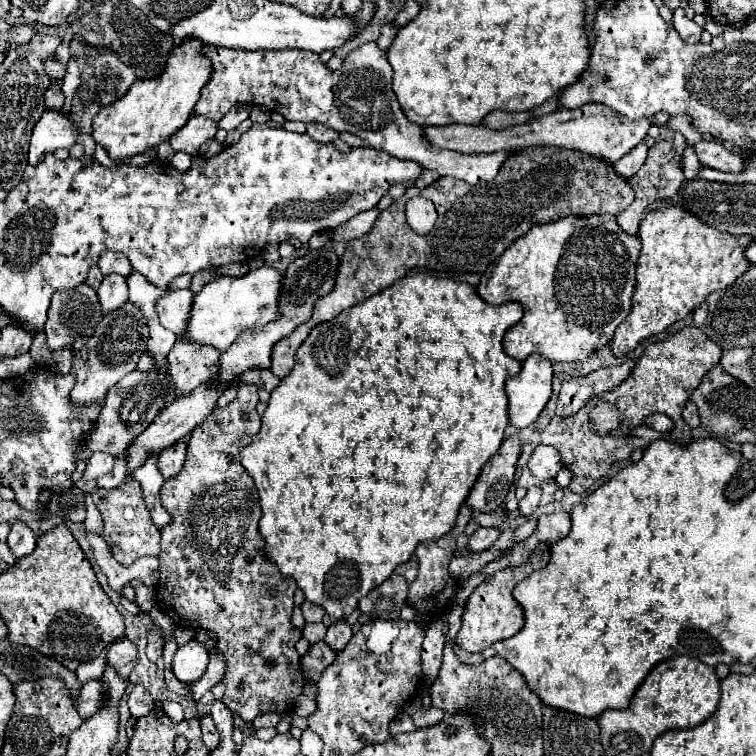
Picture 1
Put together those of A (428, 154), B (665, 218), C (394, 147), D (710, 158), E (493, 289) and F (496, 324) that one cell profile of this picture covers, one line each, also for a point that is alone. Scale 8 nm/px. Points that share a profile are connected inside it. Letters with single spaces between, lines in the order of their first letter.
A C
B
D
E
F

